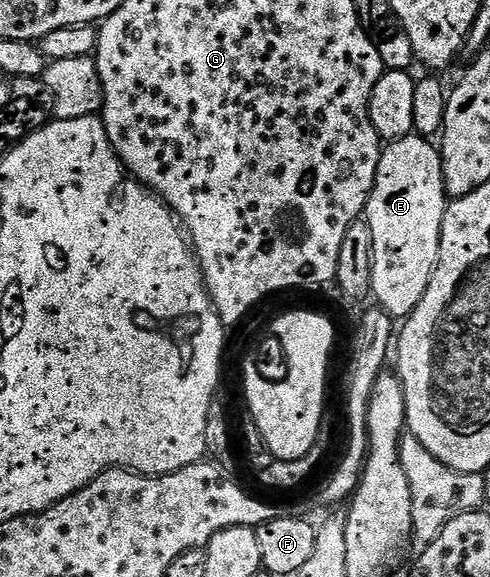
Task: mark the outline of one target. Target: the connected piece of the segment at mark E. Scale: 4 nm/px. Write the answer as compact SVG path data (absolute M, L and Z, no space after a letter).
M416 133L404 135L402 139L392 140L382 150L379 169L375 173L375 185L369 195L369 204L365 207L364 218L371 229L373 242L373 286L372 298L377 298L376 306L401 321L417 308L419 301L423 301L423 293L427 293L427 285L431 273L439 257L441 244L441 226L447 206L445 182L443 181L443 165L441 152L433 147L428 138Z

